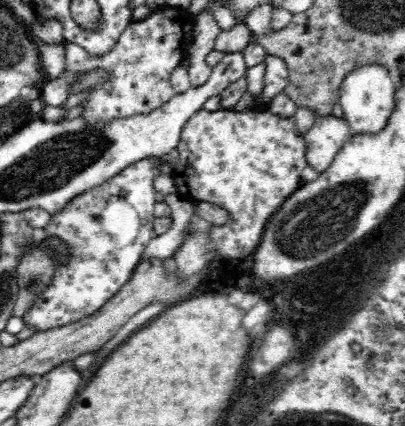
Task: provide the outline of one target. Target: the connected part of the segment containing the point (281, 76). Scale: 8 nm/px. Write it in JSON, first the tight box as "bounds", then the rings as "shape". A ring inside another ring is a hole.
{"bounds":[255,54,288,109],"shape":[[[266,54],[265,75],[263,77],[263,95],[261,100],[255,100],[255,108],[267,109],[270,102],[284,91],[288,84],[287,63],[275,57],[273,54]]]}

